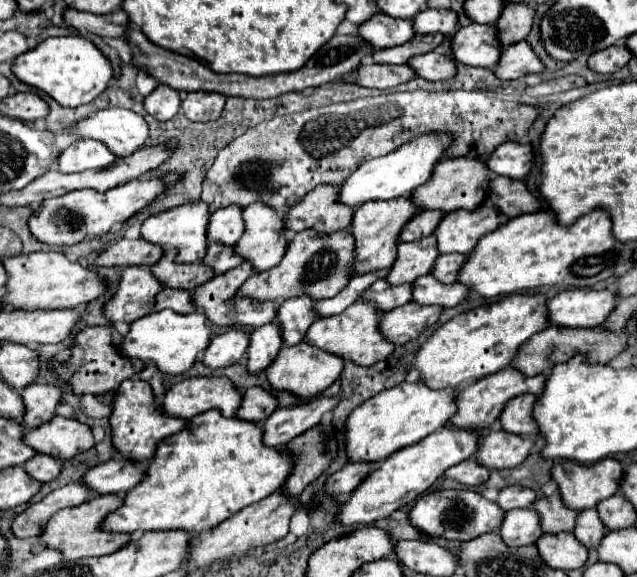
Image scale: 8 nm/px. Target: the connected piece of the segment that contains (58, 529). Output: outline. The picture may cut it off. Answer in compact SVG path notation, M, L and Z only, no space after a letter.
M108 494L108 496L96 496L80 506L72 506L72 508L64 508L60 512L56 512L46 528L42 530L40 536L40 544L46 548L54 548L58 552L62 552L64 560L80 560L80 558L90 558L90 556L106 556L110 552L116 552L118 548L122 548L126 544L126 540L130 540L130 534L112 534L112 532L102 532L100 524L102 518L110 512L114 512L116 508L122 506L122 498Z

